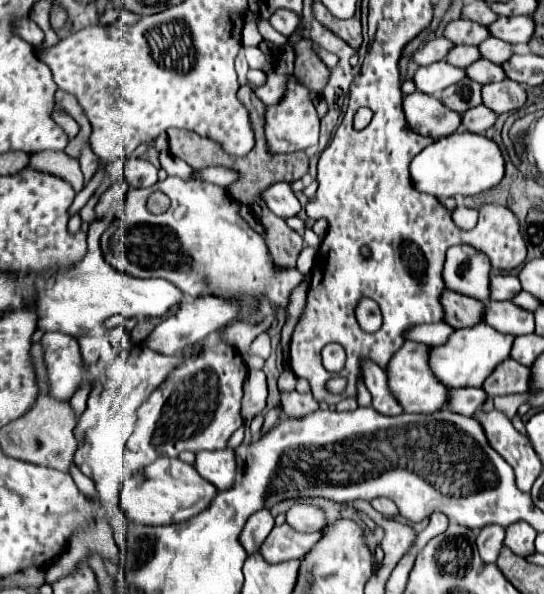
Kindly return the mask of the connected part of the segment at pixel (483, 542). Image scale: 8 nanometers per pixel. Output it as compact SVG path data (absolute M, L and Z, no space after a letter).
M500 525L482 527L480 533L478 533L478 539L476 539L482 561L494 563L500 549L502 549L502 543L504 543L504 529Z

